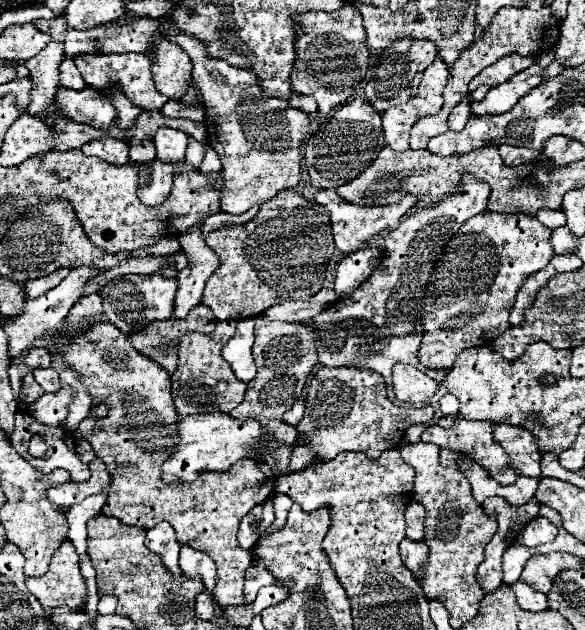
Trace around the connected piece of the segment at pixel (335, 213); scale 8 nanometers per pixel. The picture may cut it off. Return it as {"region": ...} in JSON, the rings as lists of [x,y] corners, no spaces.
{"region":[[[319,190],[315,194],[315,202],[319,202],[321,206],[327,208],[329,216],[331,216],[331,226],[333,226],[333,238],[335,238],[335,246],[339,252],[343,254],[351,254],[355,250],[365,248],[369,242],[373,242],[383,230],[397,226],[397,222],[401,220],[401,216],[407,214],[409,208],[413,208],[417,204],[417,200],[413,200],[413,196],[407,196],[405,200],[401,200],[401,204],[391,204],[391,206],[353,206],[347,200],[343,200],[341,196],[337,196],[335,190]]]}

